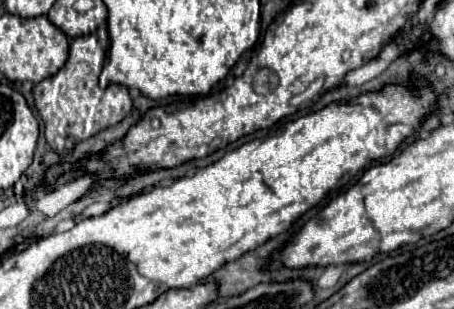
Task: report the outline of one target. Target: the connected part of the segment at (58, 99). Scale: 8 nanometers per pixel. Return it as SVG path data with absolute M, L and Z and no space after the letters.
M101 25L101 29L97 29L91 35L73 39L69 59L59 69L59 73L43 79L33 87L35 109L39 111L39 117L45 123L47 145L59 155L71 153L77 143L93 137L101 129L117 125L131 111L131 97L125 87L111 85L107 89L101 89L97 83L109 47L107 39L109 37L105 25Z

